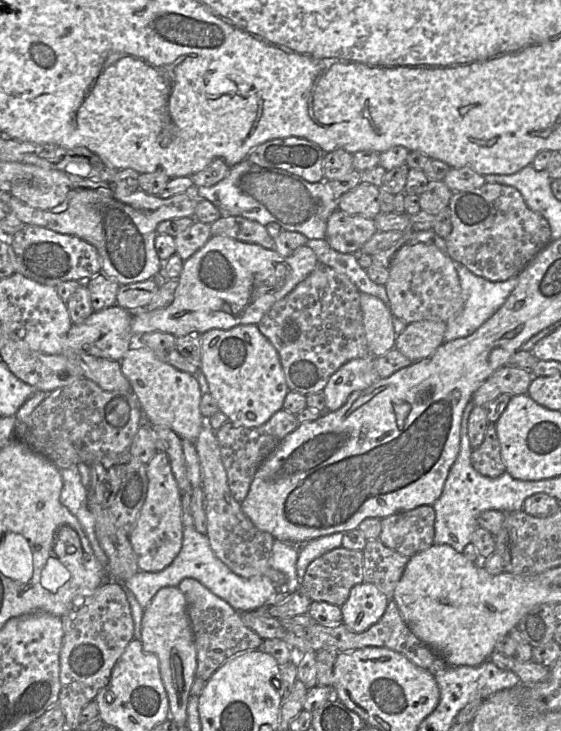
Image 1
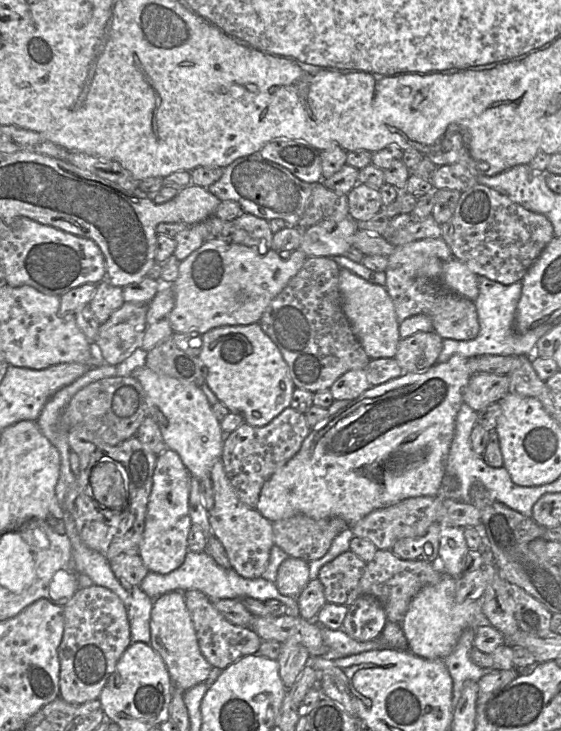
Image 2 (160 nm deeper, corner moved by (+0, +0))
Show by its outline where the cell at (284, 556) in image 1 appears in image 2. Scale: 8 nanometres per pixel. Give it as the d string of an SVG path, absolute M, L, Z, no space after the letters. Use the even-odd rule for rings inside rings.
M274 544L271 548L268 566L262 574L262 577L249 579L239 575L232 567L223 568L206 551L188 551L183 564L177 569L168 574L160 574L149 571L141 581L139 587L153 600L158 598L160 595L171 591L185 592L192 589L203 592L211 600L240 599L240 597L245 596L252 597L263 602L269 599L277 599L288 607L287 614L299 616L297 598L281 594L275 585L278 568L288 557L289 555L286 552Z

